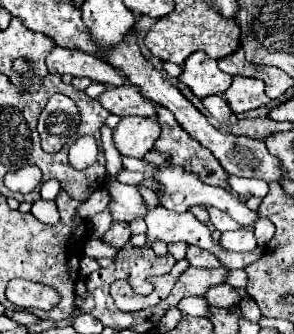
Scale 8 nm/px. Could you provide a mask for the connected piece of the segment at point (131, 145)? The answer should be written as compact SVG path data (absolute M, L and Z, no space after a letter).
M121 117L119 125L113 129L113 143L121 155L141 159L153 149L153 143L161 127L149 117Z

